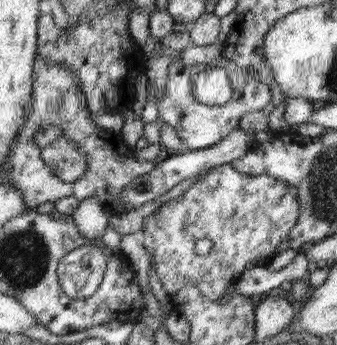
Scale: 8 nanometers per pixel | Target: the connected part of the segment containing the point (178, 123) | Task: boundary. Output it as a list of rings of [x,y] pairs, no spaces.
[[[223,55],[206,65],[207,68],[224,68],[228,71],[232,97],[224,106],[205,106],[197,102],[193,94],[193,78],[202,66],[184,66],[183,62],[174,60],[169,64],[166,91],[158,104],[159,119],[171,126],[180,135],[188,150],[210,149],[218,144],[225,136],[239,128],[239,122],[244,115],[266,108],[270,105],[271,89],[268,84],[260,82],[256,70],[248,70],[235,62],[224,58]]]

